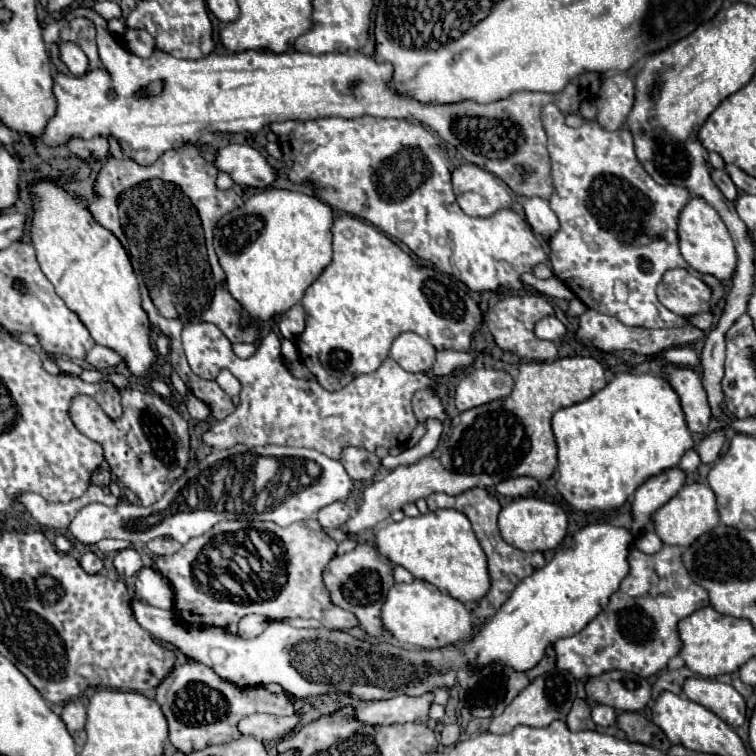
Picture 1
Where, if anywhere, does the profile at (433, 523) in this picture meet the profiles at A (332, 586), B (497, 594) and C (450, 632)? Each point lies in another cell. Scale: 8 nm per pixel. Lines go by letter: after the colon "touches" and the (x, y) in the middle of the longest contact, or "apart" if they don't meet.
A: touches (383, 555)
B: touches (477, 541)
C: touches (442, 591)

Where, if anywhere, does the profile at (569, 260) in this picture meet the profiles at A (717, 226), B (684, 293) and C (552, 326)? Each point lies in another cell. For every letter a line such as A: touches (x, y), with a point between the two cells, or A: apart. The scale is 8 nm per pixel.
A: touches (681, 252)
B: touches (693, 275)
C: apart

